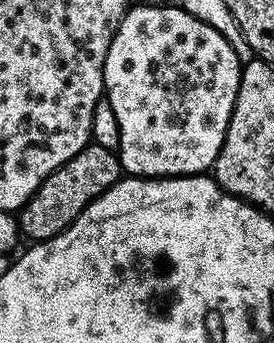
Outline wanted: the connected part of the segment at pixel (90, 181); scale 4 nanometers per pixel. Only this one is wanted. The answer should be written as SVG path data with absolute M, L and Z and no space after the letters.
M96 143L86 145L83 151L79 151L79 155L75 155L67 163L63 163L63 167L59 167L51 175L47 175L47 179L41 184L39 191L35 191L33 198L20 209L20 232L24 234L24 236L26 233L26 235L30 237L28 240L33 243L46 241L55 235L59 235L96 197L107 192L114 183L121 180L122 176L123 170L121 163L118 154L114 152L114 150Z

